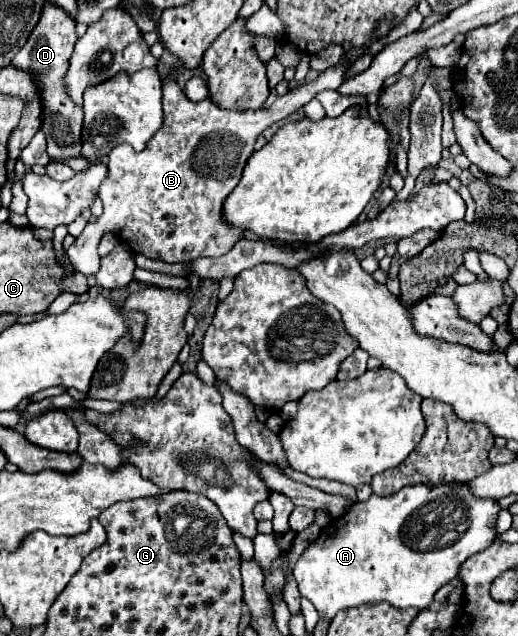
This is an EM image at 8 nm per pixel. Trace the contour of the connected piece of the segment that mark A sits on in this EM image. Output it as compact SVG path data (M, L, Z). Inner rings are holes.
M449 482L449 484L415 484L415 486L405 486L401 488L399 492L391 494L391 496L375 496L371 494L369 500L365 502L355 502L343 516L331 520L327 526L323 526L319 538L303 552L303 556L299 558L295 570L293 570L293 576L299 584L299 592L301 596L309 598L313 602L313 606L317 608L317 612L321 616L327 616L327 618L333 618L333 614L337 614L337 610L347 610L347 608L353 608L353 606L361 606L361 604L377 604L377 602L389 602L397 608L417 608L417 610L423 610L425 606L429 606L429 602L433 600L433 594L445 586L447 582L451 582L457 572L459 572L459 566L473 554L485 550L487 546L493 544L493 540L497 538L497 532L495 532L495 522L497 522L497 514L499 514L501 506L497 500L491 500L491 498L475 498L469 490L467 484L463 482Z

